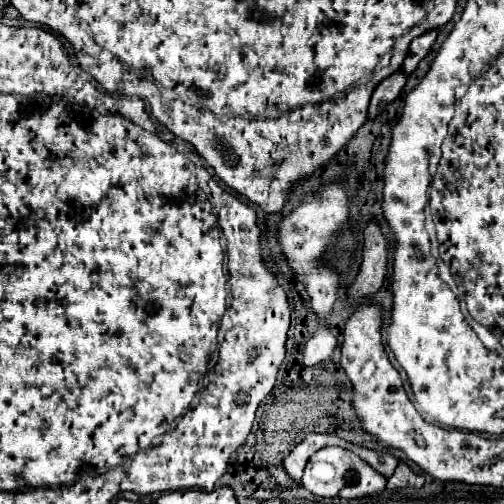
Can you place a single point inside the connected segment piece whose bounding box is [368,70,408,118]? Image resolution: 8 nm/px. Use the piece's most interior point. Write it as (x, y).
(388, 90)

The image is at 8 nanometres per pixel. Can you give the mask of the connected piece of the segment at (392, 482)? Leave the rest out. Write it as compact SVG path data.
M400 462L394 474L388 478L388 488L402 488L402 486L416 486L420 488L424 484L424 476L416 474L406 462Z

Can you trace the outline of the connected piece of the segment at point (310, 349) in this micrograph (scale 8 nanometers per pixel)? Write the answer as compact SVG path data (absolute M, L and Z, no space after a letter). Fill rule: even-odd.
M328 330L316 332L306 342L306 348L304 348L304 366L314 366L314 364L330 358L336 346L338 346L338 340Z

